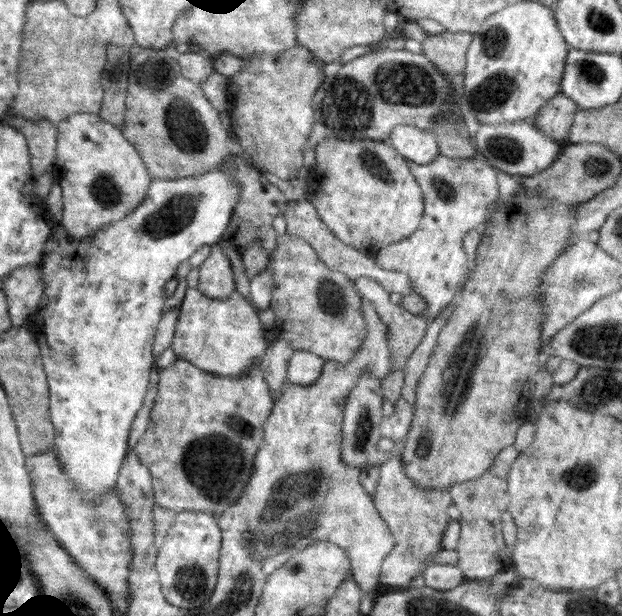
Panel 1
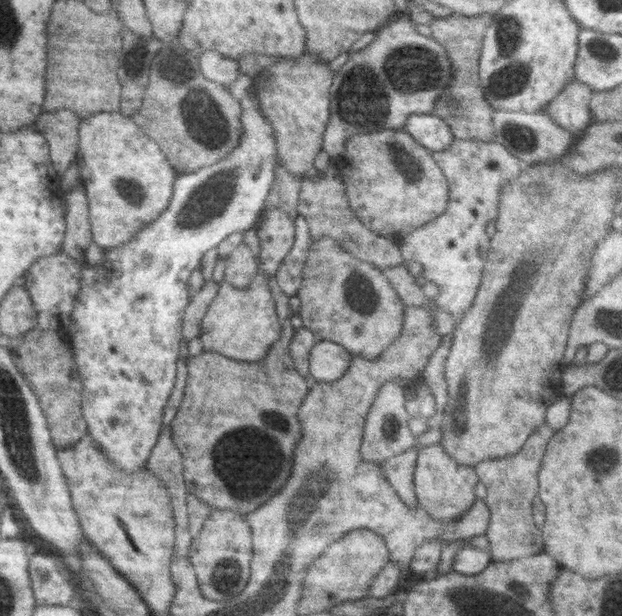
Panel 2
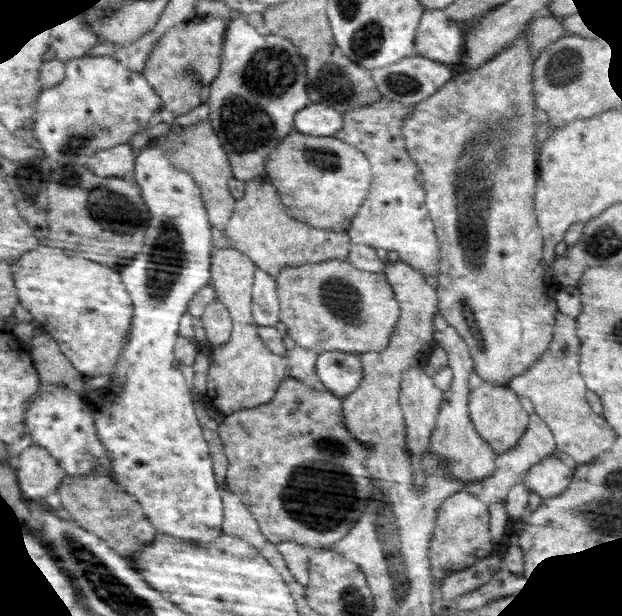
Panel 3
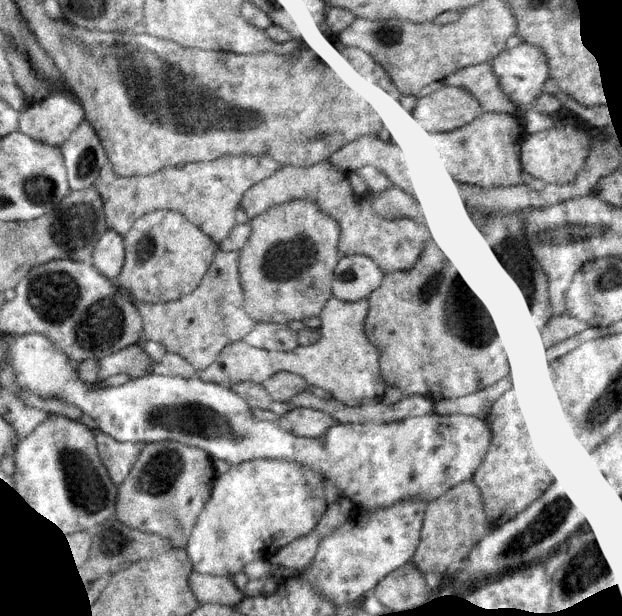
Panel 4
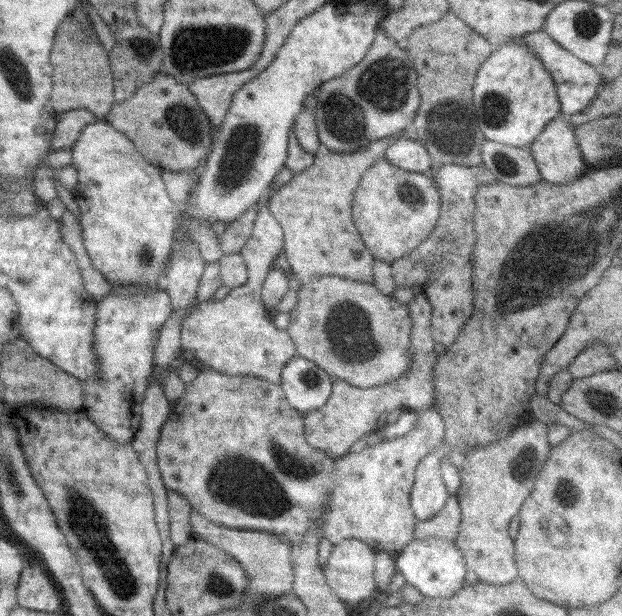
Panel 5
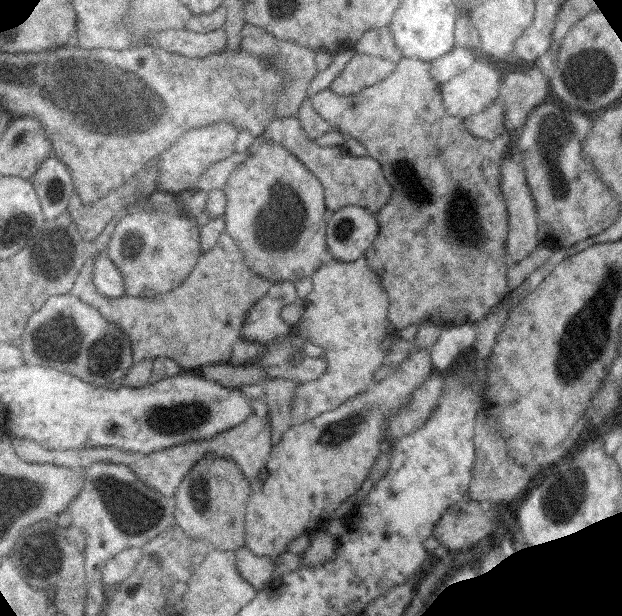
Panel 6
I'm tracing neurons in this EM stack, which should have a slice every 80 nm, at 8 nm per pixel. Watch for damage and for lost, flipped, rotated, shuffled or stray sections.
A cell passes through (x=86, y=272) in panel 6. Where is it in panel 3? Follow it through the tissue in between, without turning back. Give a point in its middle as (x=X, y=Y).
(x=260, y=227)

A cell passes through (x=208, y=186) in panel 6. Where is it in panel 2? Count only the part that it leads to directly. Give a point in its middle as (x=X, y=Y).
(x=333, y=490)

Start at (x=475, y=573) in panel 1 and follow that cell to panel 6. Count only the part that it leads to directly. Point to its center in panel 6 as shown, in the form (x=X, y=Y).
(x=325, y=16)

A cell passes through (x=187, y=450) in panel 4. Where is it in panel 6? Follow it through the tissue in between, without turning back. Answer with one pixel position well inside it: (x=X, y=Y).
(x=210, y=502)

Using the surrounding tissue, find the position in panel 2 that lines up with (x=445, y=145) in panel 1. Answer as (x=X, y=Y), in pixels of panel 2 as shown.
(x=463, y=129)

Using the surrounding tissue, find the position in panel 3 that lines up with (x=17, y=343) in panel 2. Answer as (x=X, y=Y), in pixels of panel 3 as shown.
(x=53, y=497)

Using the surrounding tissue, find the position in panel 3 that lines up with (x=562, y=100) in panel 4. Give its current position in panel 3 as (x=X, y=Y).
(x=524, y=519)

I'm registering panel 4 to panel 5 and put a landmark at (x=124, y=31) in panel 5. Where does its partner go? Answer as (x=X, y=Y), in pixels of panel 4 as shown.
(x=96, y=561)

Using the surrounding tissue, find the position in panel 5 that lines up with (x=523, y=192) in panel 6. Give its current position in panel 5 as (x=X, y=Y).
(x=243, y=553)

